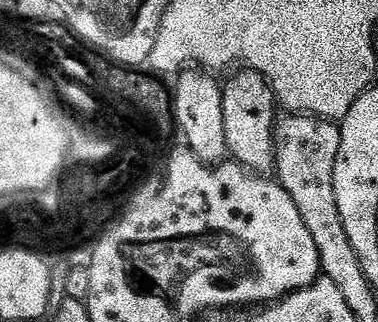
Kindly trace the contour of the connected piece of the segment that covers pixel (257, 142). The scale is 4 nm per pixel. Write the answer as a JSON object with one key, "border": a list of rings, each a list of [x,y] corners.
{"border":[[[240,72],[240,75],[237,78],[232,78],[223,85],[222,89],[223,96],[223,114],[224,114],[224,128],[226,134],[226,145],[228,148],[228,154],[246,170],[256,173],[256,174],[268,174],[275,169],[275,124],[278,120],[276,110],[278,111],[278,104],[275,100],[275,94],[271,90],[271,87],[268,85],[266,79],[261,78],[258,74],[253,74],[251,72]]]}

